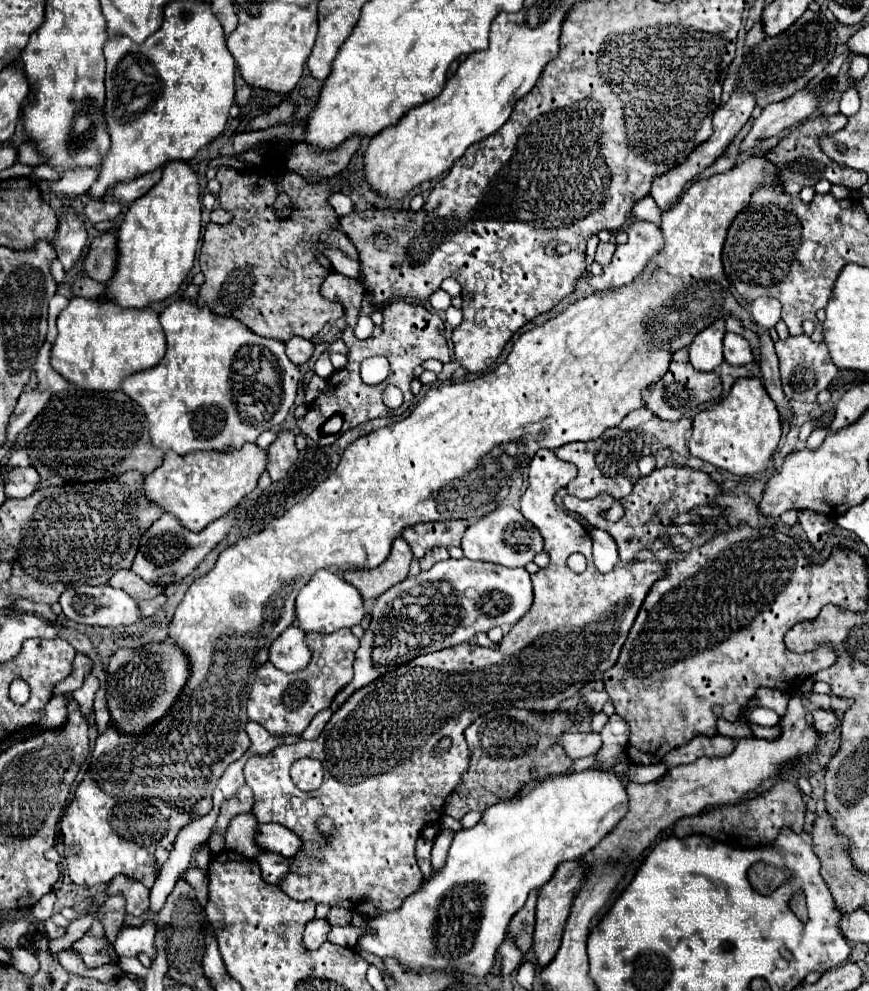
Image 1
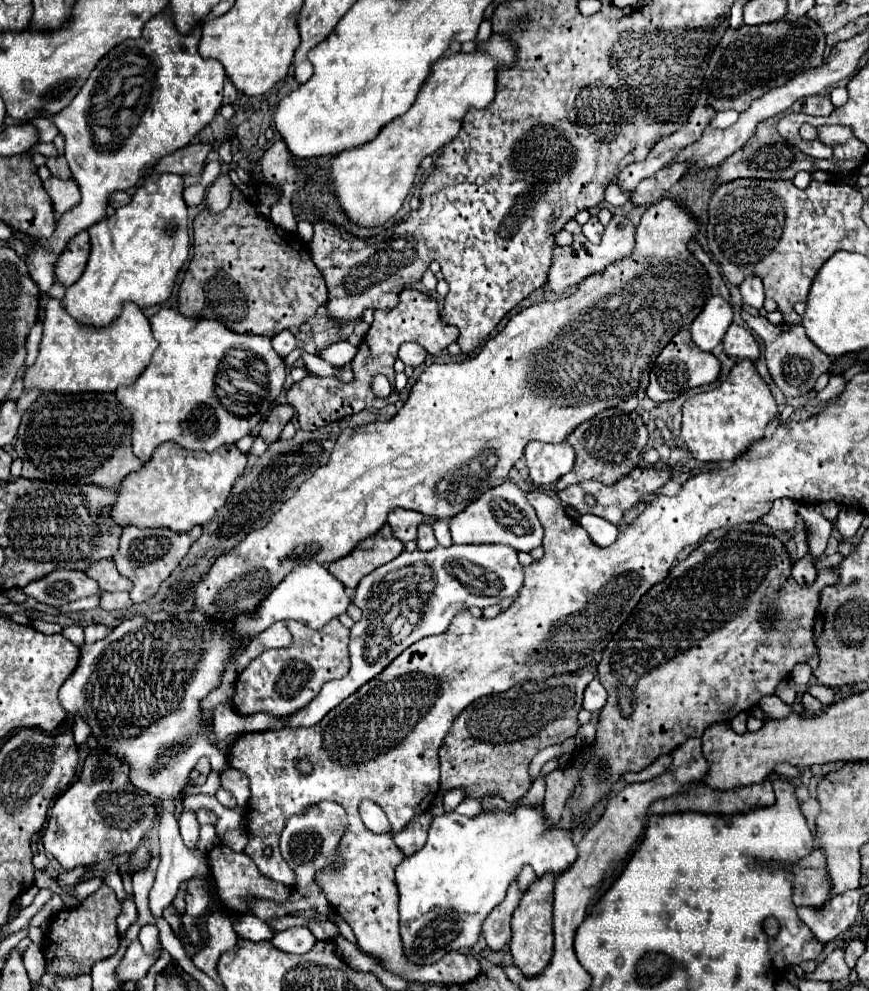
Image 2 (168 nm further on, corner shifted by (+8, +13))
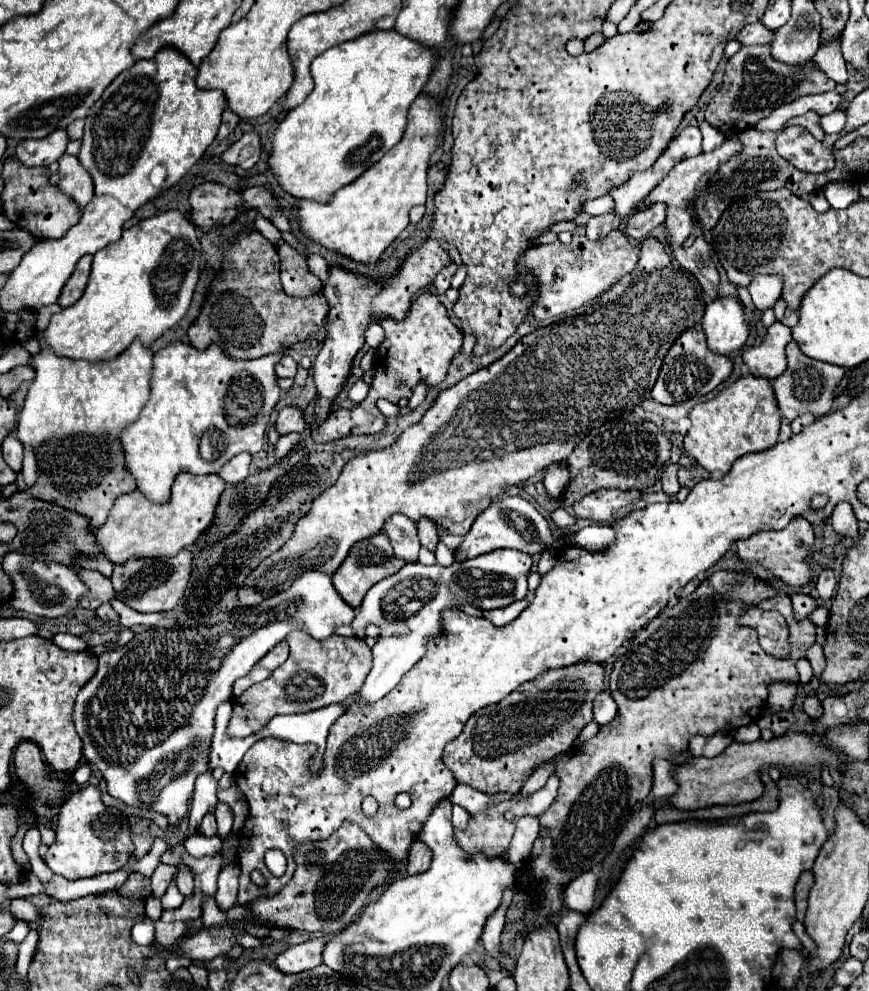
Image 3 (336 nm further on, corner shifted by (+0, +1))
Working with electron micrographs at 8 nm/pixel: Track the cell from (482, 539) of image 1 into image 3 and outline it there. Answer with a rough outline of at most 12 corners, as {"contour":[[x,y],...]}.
{"contour":[[522,497],[492,503],[454,551],[556,551],[548,521]]}

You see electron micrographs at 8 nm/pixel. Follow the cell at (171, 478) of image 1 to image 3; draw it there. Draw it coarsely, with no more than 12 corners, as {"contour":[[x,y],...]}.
{"contour":[[178,475],[166,505],[116,499],[108,561],[174,557],[210,527],[226,483]]}

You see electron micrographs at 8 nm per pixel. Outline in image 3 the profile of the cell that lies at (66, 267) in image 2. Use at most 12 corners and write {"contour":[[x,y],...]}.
{"contour":[[92,255],[78,261],[60,293],[62,309],[82,297],[92,269]]}

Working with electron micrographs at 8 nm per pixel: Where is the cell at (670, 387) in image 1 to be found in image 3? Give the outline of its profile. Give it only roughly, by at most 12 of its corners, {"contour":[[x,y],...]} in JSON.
{"contour":[[686,329],[670,347],[652,399],[678,403],[714,391],[728,355]]}

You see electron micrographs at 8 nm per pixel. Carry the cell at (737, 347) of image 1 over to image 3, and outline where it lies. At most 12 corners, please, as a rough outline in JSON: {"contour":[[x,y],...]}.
{"contour":[[768,327],[764,341],[744,351],[754,377],[780,377],[790,327]]}

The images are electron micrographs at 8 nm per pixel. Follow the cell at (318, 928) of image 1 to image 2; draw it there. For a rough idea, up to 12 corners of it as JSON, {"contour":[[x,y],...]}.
{"contour":[[290,927],[272,937],[274,947],[304,955],[316,937],[308,927]]}

